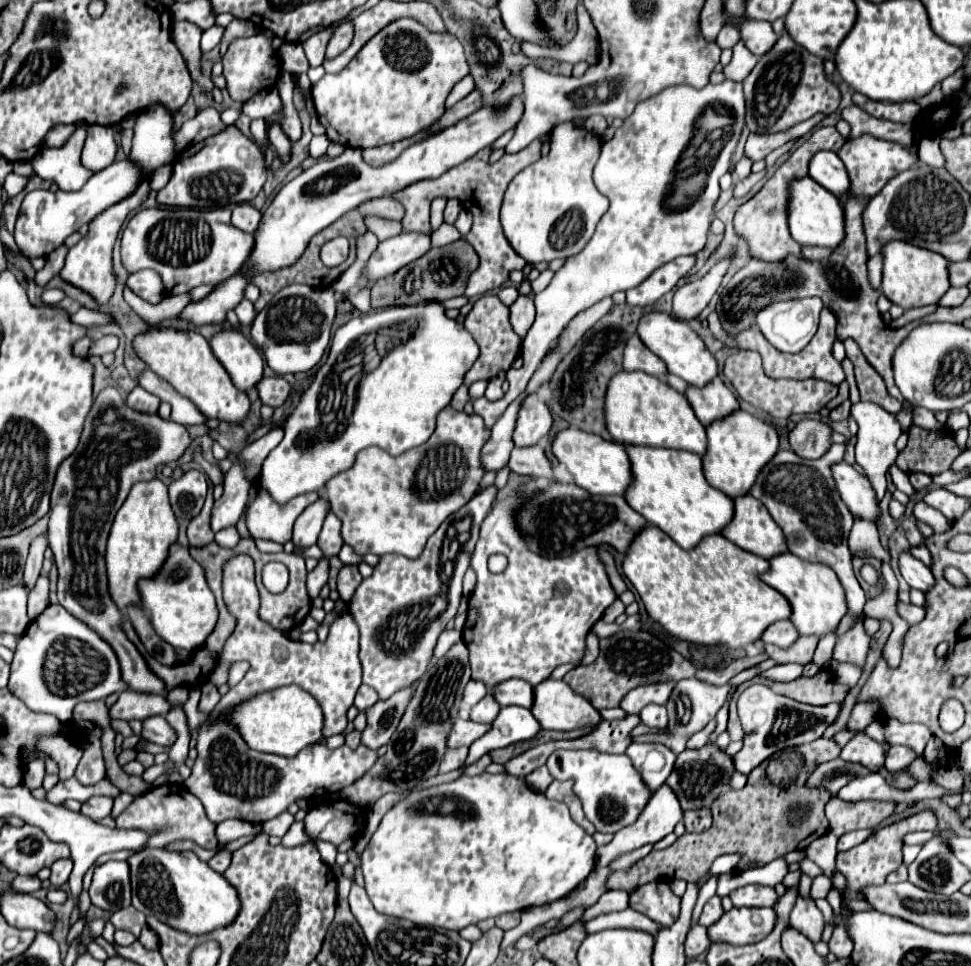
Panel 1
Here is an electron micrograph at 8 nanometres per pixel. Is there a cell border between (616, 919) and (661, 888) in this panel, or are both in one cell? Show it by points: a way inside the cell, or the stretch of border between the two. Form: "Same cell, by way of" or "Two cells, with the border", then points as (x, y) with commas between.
Two cells, with the border (629, 907), (632, 907), (632, 910), (637, 910), (649, 916), (649, 919), (655, 920), (663, 927)

